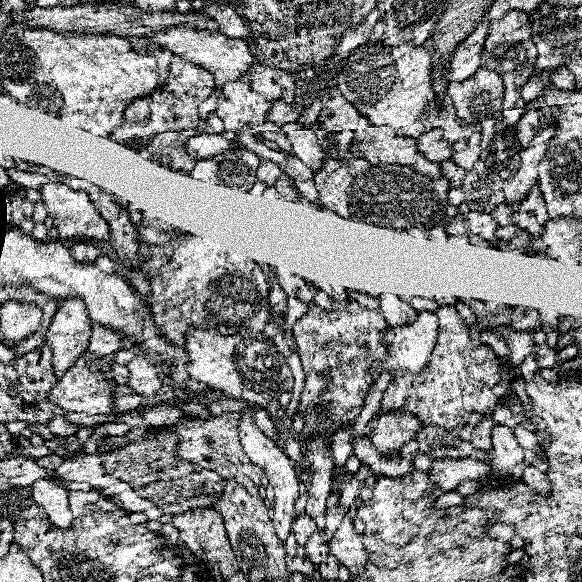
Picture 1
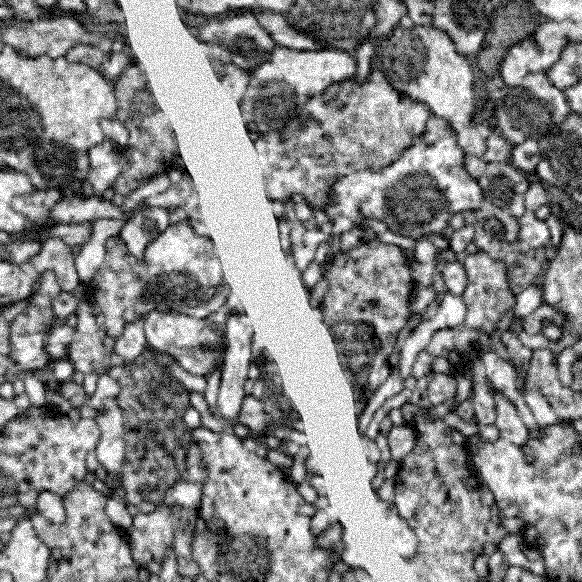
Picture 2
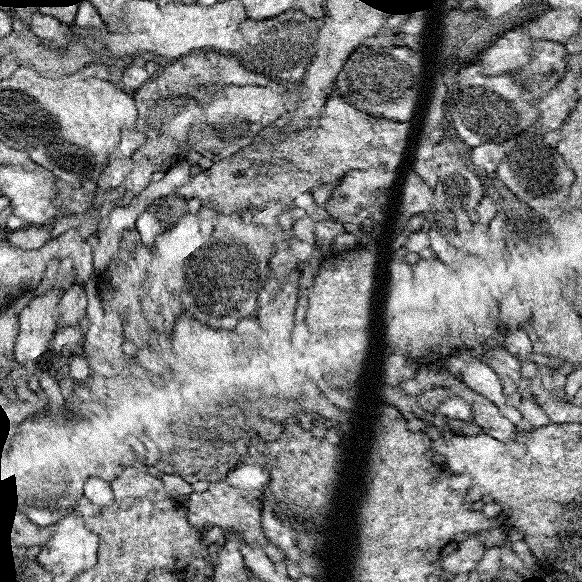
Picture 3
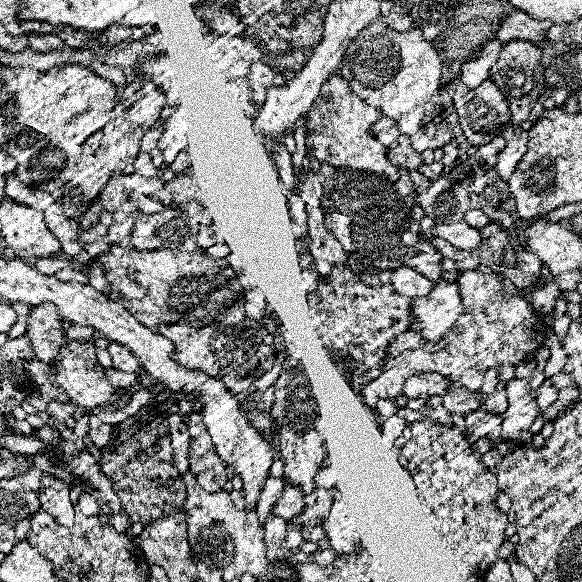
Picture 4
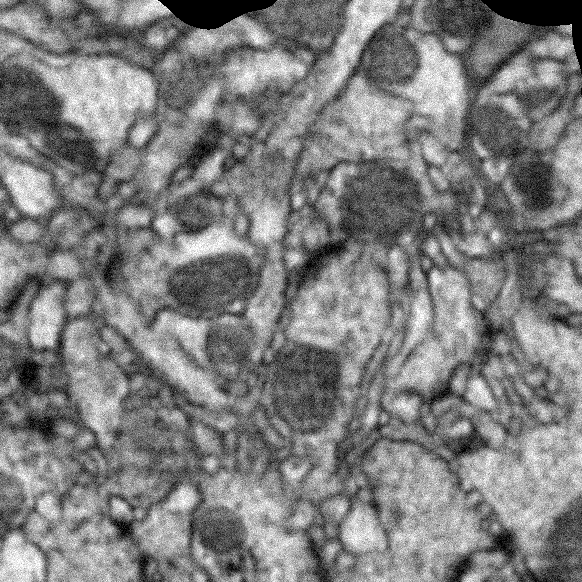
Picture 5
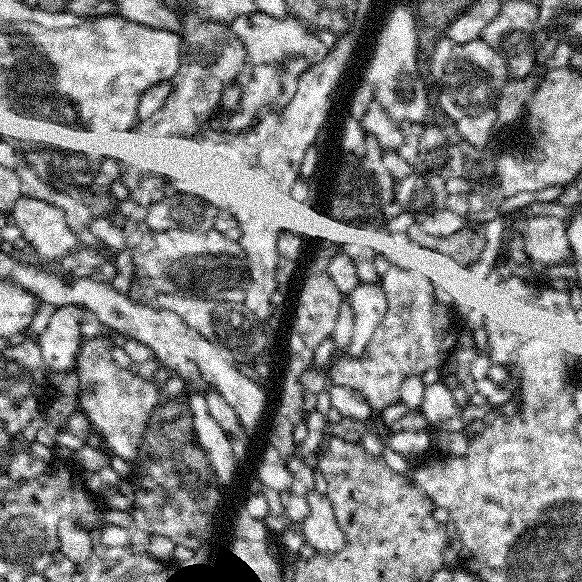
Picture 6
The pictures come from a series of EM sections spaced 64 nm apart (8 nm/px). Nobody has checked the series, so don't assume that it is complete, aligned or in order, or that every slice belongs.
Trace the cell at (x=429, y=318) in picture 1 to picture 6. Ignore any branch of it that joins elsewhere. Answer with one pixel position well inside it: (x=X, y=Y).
(x=369, y=303)

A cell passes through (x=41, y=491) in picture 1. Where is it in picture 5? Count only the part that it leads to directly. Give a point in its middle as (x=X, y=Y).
(x=48, y=506)

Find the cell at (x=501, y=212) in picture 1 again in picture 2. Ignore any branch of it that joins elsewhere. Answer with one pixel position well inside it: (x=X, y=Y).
(x=537, y=196)

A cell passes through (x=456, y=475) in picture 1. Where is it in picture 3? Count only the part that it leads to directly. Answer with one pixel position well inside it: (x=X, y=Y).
(x=457, y=411)

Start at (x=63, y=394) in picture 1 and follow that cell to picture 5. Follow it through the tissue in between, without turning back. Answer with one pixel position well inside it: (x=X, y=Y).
(x=101, y=386)

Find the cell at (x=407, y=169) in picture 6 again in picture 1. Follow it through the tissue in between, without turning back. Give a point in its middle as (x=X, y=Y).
(x=456, y=173)

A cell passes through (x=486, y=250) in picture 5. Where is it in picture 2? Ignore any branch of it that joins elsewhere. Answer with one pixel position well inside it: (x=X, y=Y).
(x=534, y=231)

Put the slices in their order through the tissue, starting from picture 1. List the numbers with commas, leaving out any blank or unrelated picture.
1, 4, 6, 5, 3, 2

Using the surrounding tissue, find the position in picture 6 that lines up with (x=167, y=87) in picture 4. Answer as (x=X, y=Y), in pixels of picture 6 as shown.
(x=241, y=43)

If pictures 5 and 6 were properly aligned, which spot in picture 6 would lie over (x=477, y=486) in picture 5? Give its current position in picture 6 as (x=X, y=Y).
(x=439, y=504)

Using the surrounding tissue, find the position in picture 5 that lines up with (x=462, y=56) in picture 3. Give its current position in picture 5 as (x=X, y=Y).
(x=484, y=74)

